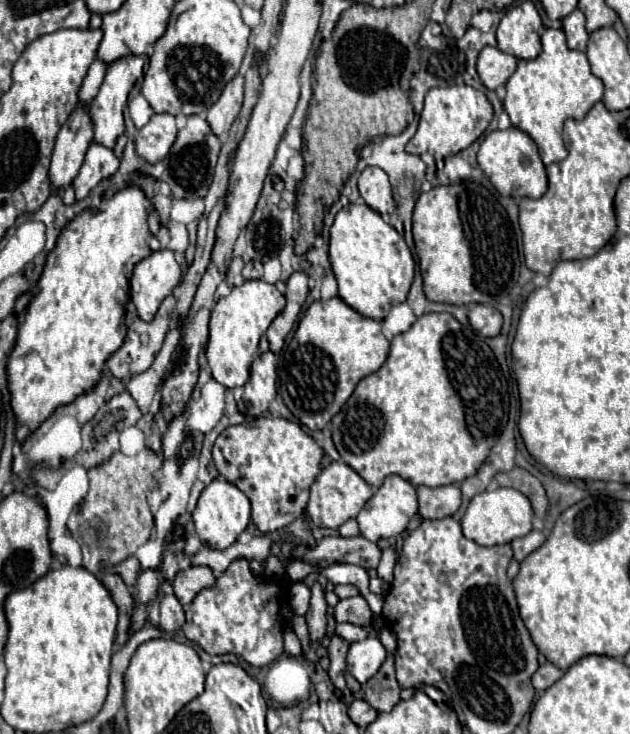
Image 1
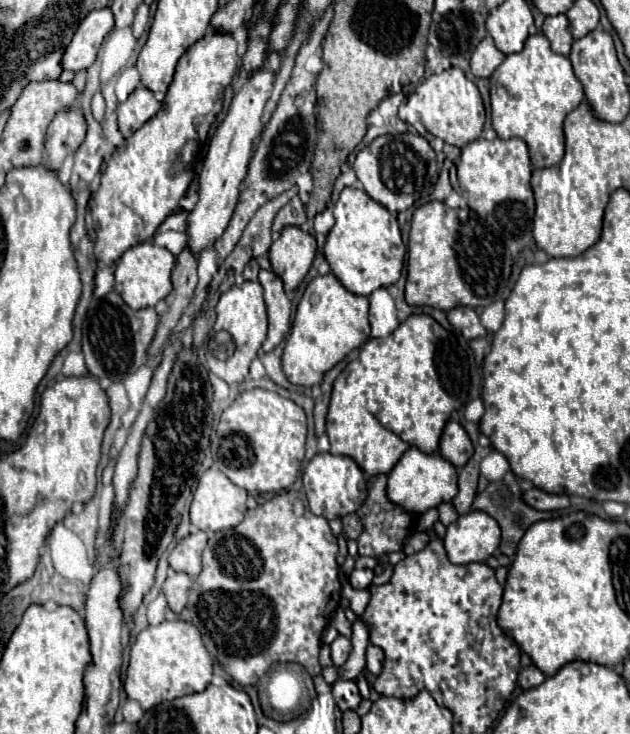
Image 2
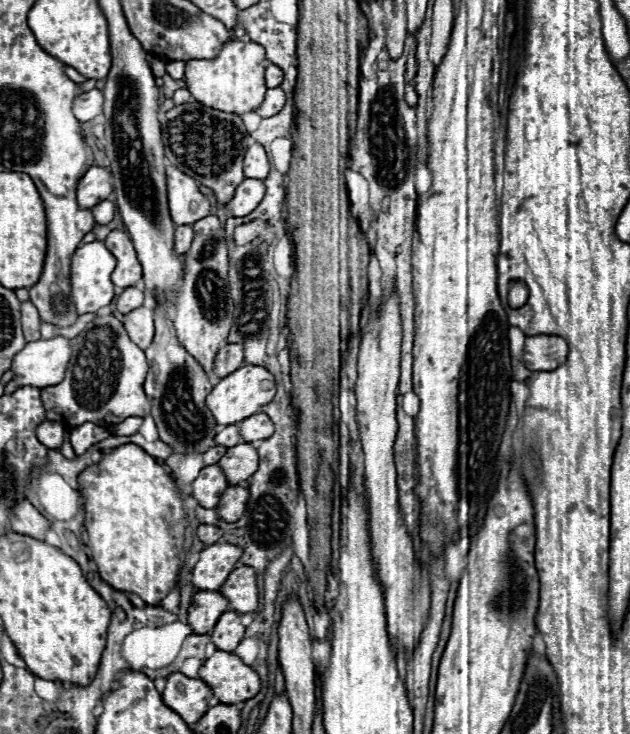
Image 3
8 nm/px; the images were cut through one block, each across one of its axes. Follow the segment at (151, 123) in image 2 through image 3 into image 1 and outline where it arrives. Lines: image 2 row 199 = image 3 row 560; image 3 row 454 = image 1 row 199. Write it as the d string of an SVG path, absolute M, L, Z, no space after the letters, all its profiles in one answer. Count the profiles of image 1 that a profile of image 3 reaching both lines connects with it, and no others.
M126 186L122 188L120 192L114 192L110 198L104 198L100 208L98 210L84 210L82 214L78 214L74 220L68 222L68 226L64 226L54 250L48 252L48 258L46 258L46 266L44 266L44 272L38 280L38 292L36 296L32 298L28 310L26 310L26 320L24 324L20 326L18 330L18 338L16 338L16 346L8 358L8 388L10 388L10 394L12 394L12 408L14 408L14 414L16 414L16 420L18 422L24 422L28 424L28 428L38 428L58 406L62 404L70 404L76 396L80 396L82 392L90 390L96 386L96 382L100 380L100 372L104 368L104 362L110 354L114 354L122 342L124 342L124 334L126 334L126 324L124 324L124 306L128 302L128 288L130 288L130 274L134 270L134 266L144 260L146 256L150 256L150 230L148 230L148 216L152 212L152 204L148 200L148 196L138 188L138 186Z

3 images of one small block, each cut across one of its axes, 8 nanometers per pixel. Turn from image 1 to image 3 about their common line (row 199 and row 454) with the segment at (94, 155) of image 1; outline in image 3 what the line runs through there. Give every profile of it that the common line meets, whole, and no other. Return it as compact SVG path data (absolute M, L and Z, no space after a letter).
M84 422L84 424L80 424L76 430L70 432L70 444L72 444L76 456L82 456L82 454L88 452L88 448L90 448L92 444L102 442L102 440L106 440L108 436L110 436L110 430L100 428L100 426L96 426L96 424L92 424L92 422Z

